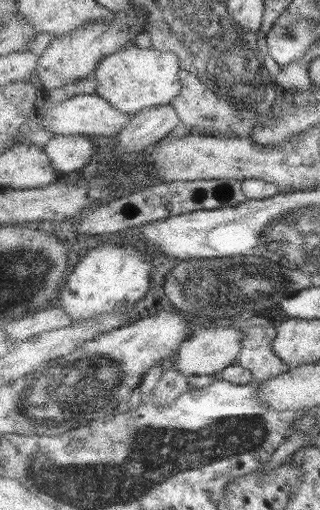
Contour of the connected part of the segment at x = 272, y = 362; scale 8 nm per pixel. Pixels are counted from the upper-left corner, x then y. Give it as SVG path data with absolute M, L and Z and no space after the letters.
M259 325L245 330L245 342L238 364L252 371L257 383L272 380L291 369L273 347L279 333L278 327Z

